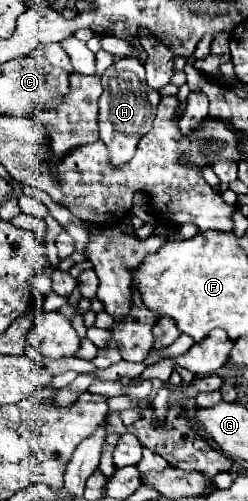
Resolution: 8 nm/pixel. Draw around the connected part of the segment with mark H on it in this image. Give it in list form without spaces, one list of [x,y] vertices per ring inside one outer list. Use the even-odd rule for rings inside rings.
[[[122,58],[120,60],[122,70],[118,72],[104,72],[102,76],[102,96],[98,100],[100,114],[98,114],[98,130],[100,130],[100,140],[108,148],[110,156],[110,166],[118,168],[126,162],[136,152],[136,146],[140,138],[150,132],[152,120],[160,102],[160,94],[146,84],[144,78],[144,66],[136,62],[136,58]]]

